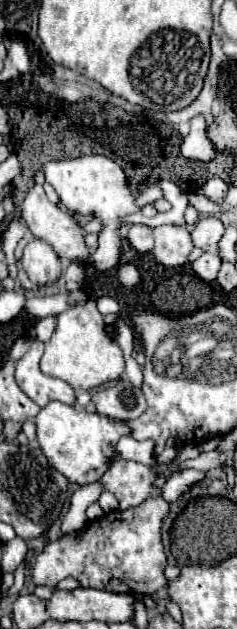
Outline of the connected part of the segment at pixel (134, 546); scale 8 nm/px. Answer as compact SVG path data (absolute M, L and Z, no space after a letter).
M164 498L146 500L138 508L128 508L124 512L108 512L94 522L86 522L82 530L62 534L58 540L44 546L36 556L36 572L32 568L32 580L36 586L56 588L66 576L74 576L86 588L98 588L108 592L138 592L154 594L162 590L168 582L164 578L164 568L168 564L162 546L162 522L170 512L170 504Z

